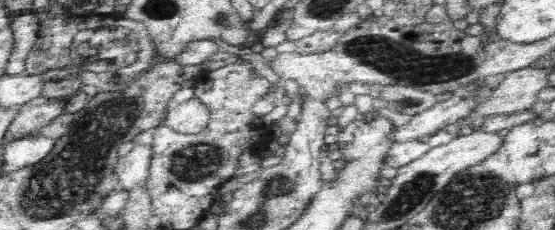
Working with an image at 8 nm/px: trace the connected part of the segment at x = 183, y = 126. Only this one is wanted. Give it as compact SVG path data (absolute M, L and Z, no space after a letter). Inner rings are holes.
M197 98L169 105L163 114L161 125L178 134L194 136L206 128L209 121L208 109Z

